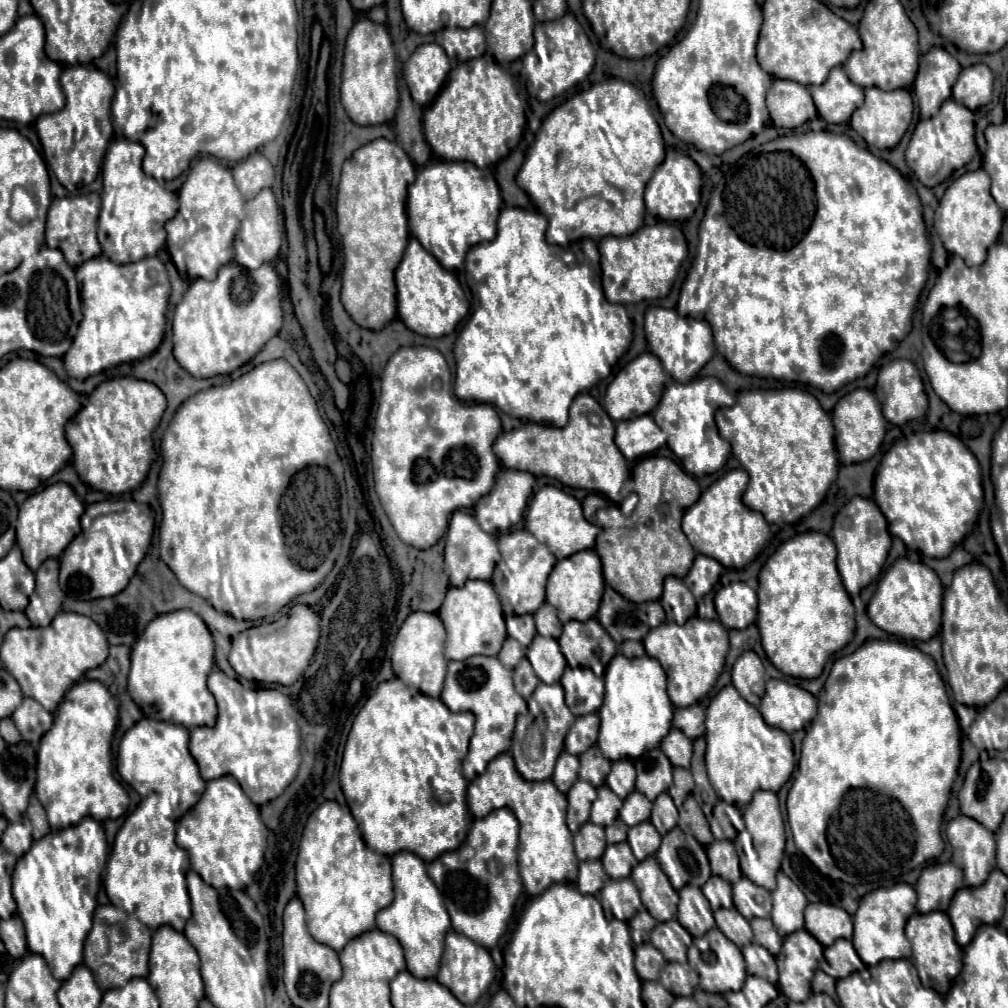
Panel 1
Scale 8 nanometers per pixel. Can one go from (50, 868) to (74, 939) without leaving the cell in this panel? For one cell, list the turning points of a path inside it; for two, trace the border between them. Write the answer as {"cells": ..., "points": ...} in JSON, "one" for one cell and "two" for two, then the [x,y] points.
{"cells":"one","points":[[66,914],[76,936]]}

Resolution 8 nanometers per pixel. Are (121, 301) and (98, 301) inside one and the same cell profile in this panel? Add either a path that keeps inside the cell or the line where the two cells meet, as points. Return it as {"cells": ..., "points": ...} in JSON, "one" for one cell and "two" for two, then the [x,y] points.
{"cells":"one","points":[[110,298]]}

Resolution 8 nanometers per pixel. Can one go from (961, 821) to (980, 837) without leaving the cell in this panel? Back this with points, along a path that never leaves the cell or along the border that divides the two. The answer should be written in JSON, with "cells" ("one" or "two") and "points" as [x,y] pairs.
{"cells":"one","points":[[977,830]]}

